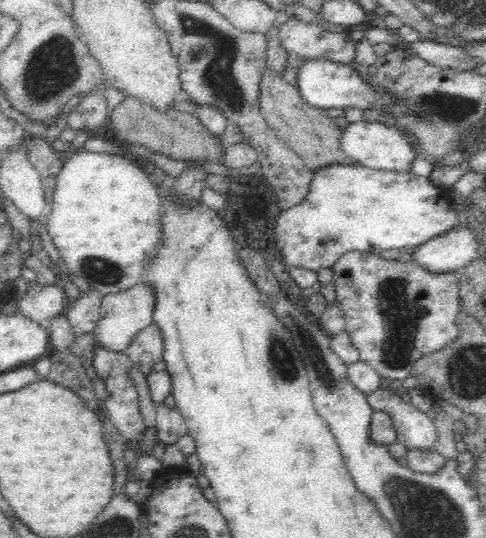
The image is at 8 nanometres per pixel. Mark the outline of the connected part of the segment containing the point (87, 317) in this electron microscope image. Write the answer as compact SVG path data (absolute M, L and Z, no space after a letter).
M91 290L90 293L81 294L78 300L66 307L65 314L69 318L72 337L75 340L92 333L95 329L100 318L102 297Z

